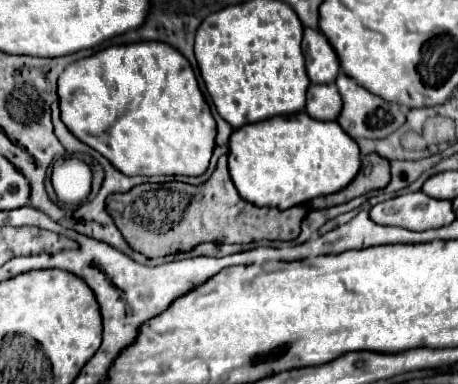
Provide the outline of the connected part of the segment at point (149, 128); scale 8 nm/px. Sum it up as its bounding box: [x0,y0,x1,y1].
[58,42,216,176]

